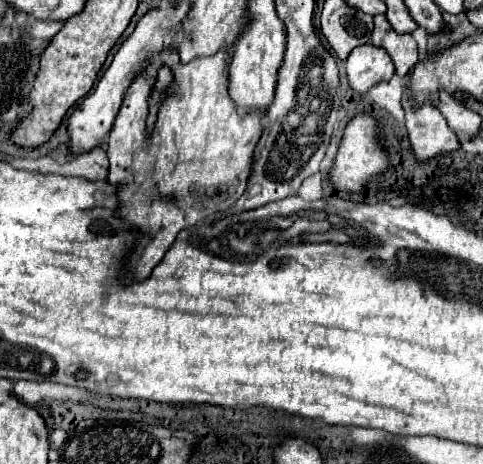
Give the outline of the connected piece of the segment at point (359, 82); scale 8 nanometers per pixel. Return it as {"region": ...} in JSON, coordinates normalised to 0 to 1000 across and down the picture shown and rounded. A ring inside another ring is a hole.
{"region":[[[758,95],[733,103],[716,125],[716,159],[725,190],[758,203],[774,181],[816,164],[816,138],[791,103]]]}

